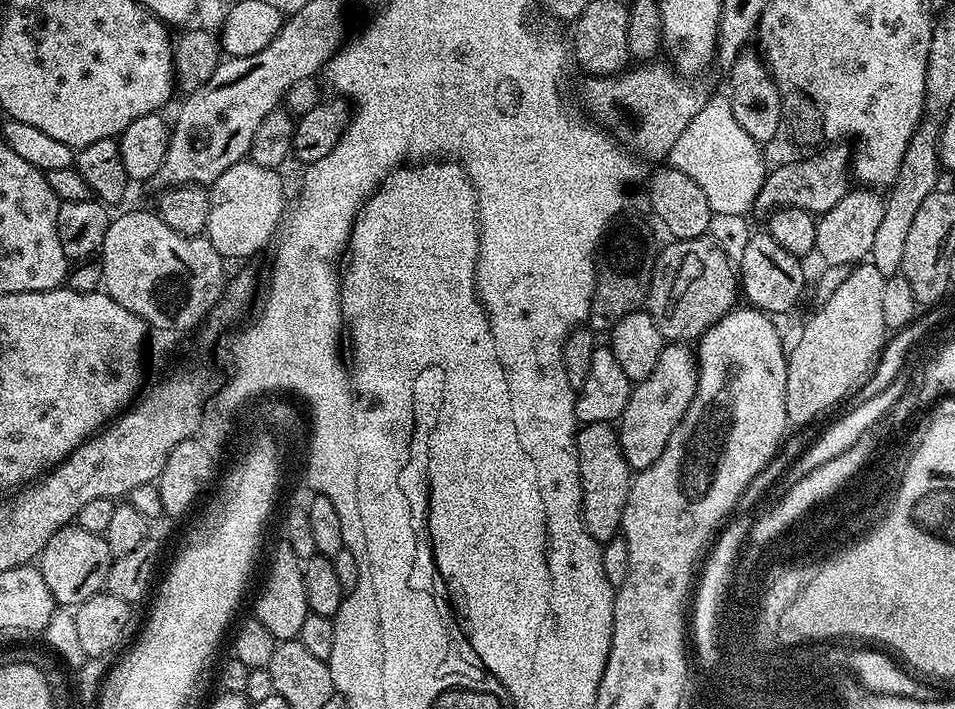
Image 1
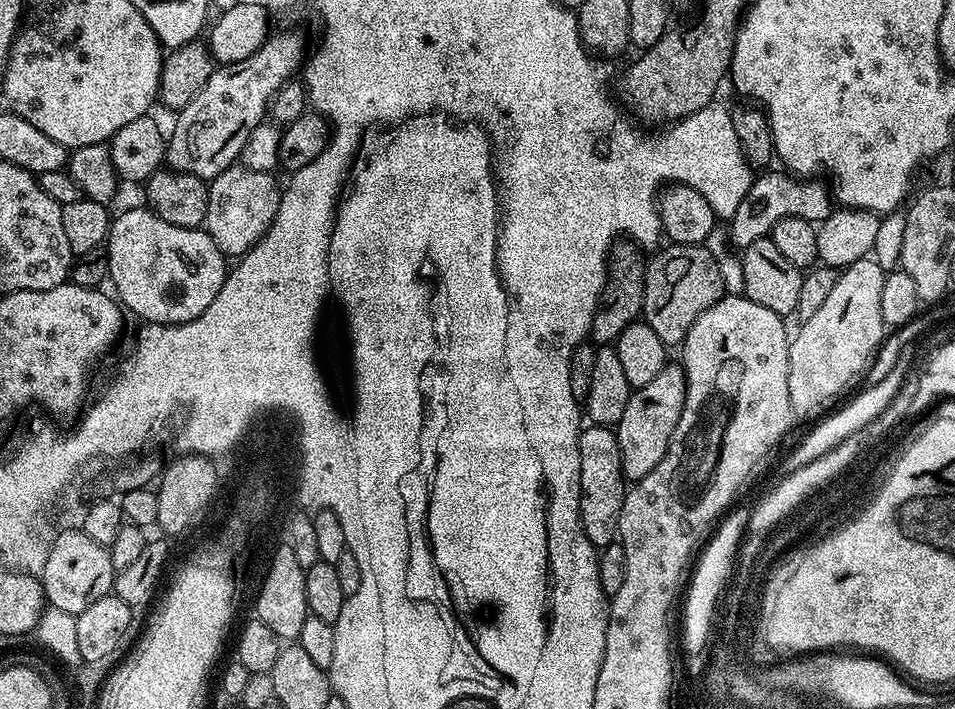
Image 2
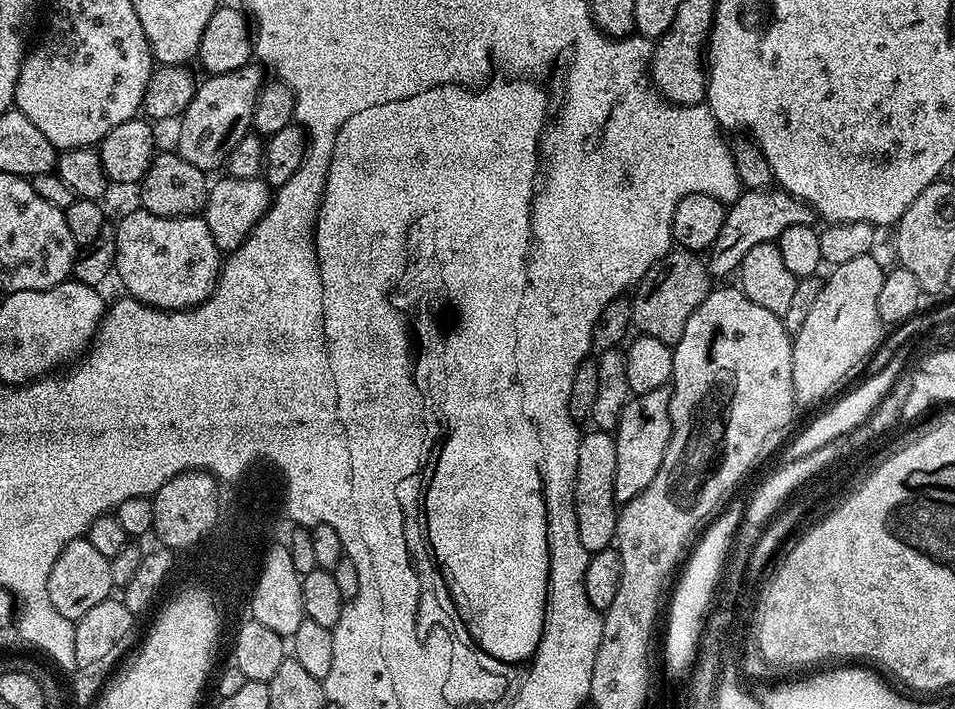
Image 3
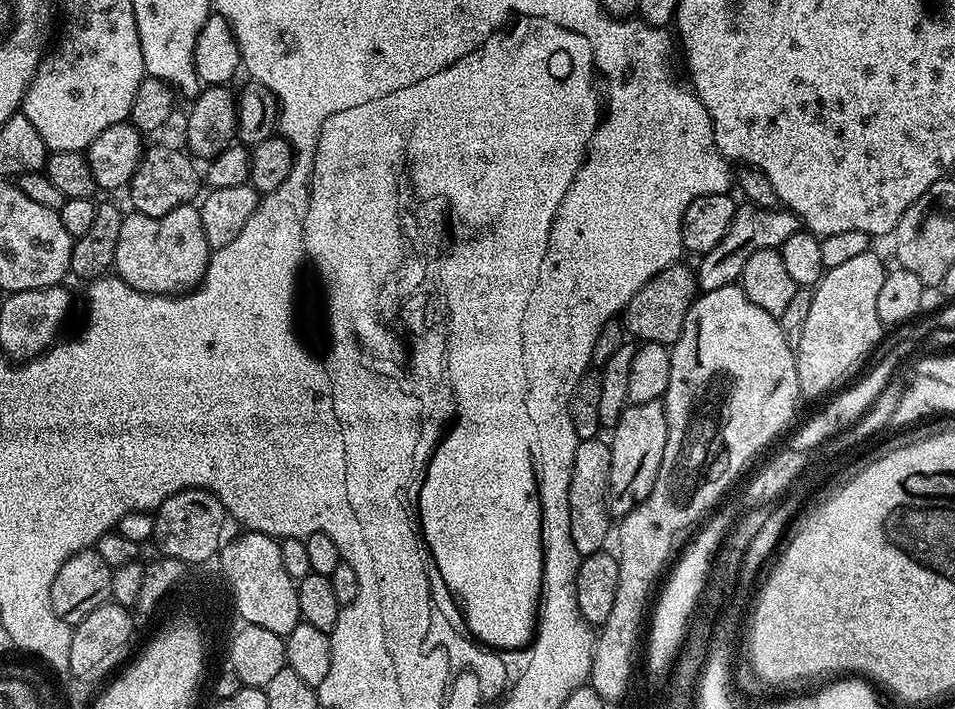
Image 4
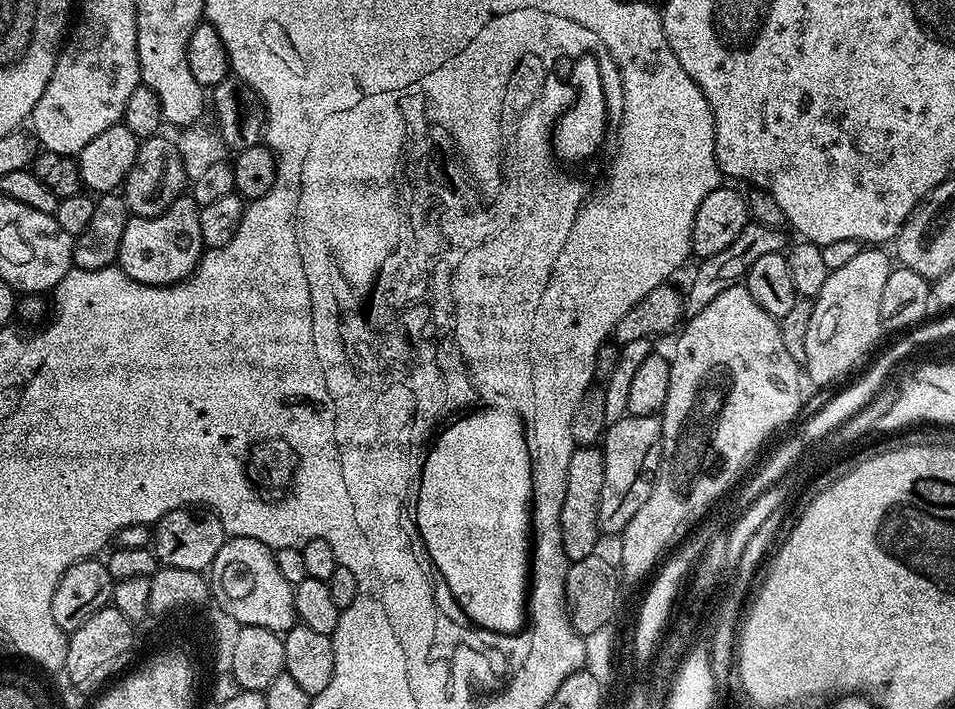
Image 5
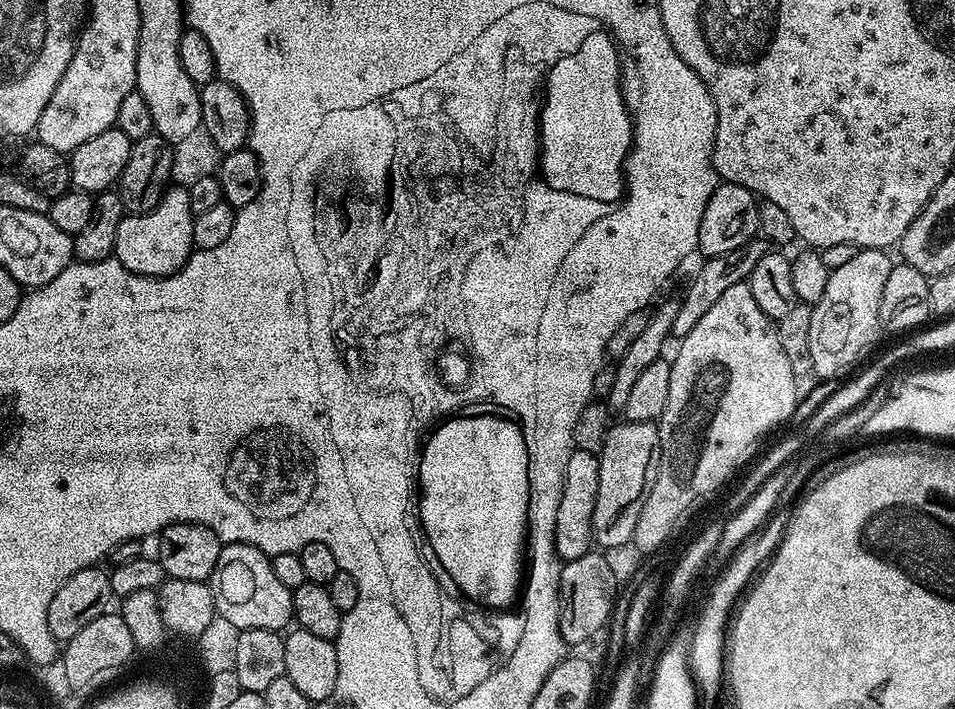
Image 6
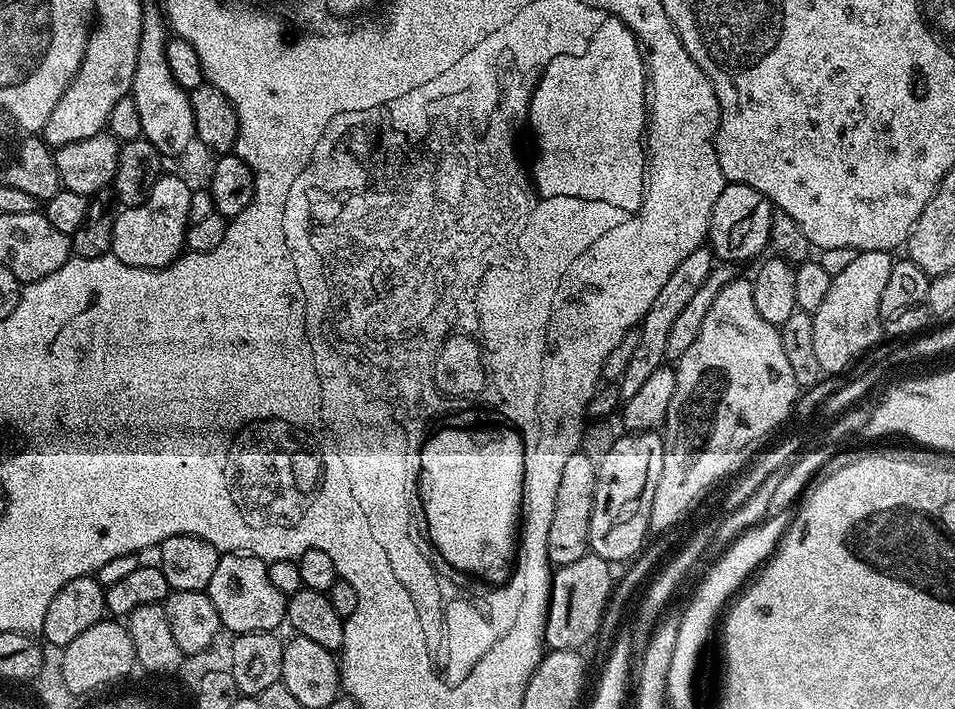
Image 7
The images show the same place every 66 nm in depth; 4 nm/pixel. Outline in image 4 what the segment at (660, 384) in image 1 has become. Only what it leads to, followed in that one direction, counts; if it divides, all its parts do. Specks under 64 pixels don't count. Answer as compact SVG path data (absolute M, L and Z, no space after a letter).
M663 399L649 404L633 404L625 408L618 418L615 428L610 432L612 453L610 454L610 482L608 483L608 515L612 518L623 518L630 514L650 494L662 466L662 454L666 450L666 410Z

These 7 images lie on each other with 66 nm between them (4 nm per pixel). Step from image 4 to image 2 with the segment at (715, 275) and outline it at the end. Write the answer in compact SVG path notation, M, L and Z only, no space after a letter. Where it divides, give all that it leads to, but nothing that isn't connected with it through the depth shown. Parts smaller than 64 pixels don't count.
M765 171L765 176L757 175L752 181L750 190L746 190L746 198L742 198L742 203L738 210L730 218L732 224L728 232L732 235L732 240L740 250L750 246L750 242L771 237L774 226L782 222L782 218L802 218L819 222L825 220L834 211L834 196L829 185L823 184L820 178L797 178L787 171L780 172Z

